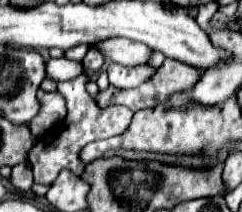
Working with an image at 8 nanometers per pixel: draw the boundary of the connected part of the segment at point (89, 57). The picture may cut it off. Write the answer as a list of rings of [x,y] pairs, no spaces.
[[[90,47],[90,51],[86,53],[86,57],[82,59],[82,63],[84,63],[84,69],[86,71],[100,71],[102,69],[102,65],[104,65],[104,55],[100,53],[100,51],[96,51],[94,47]]]

